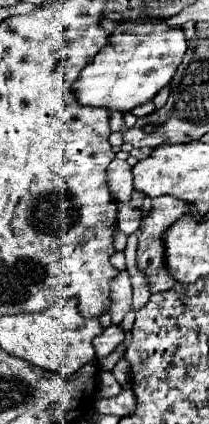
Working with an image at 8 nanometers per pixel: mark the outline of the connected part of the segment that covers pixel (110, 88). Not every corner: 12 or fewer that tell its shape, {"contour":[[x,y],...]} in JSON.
{"contour":[[117,26],[71,90],[131,112],[171,82],[183,30]]}

